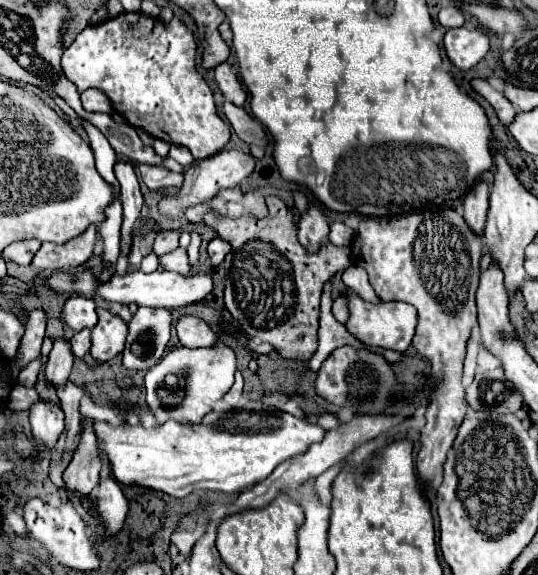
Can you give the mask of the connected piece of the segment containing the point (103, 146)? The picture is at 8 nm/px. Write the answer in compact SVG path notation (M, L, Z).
M80 117L80 123L90 139L90 147L94 151L94 157L96 157L96 169L98 173L110 183L114 185L114 189L118 191L118 181L114 177L114 163L116 163L116 151L110 147L108 139L102 135L102 131L98 127L94 127L88 119Z

